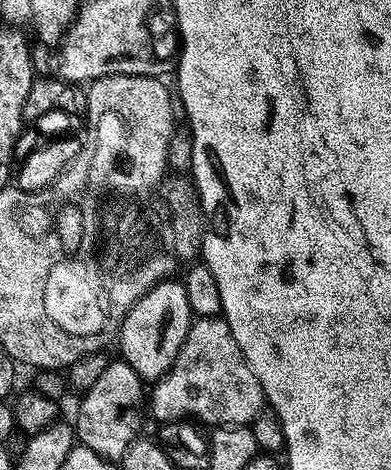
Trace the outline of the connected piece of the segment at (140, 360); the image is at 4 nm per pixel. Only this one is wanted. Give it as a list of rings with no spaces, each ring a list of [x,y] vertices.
[[[160,279],[135,301],[135,306],[127,313],[127,318],[117,334],[122,360],[137,371],[144,379],[164,377],[171,370],[171,364],[181,351],[181,343],[185,343],[185,335],[189,335],[189,327],[193,314],[189,307],[189,298],[185,295],[182,280]]]

